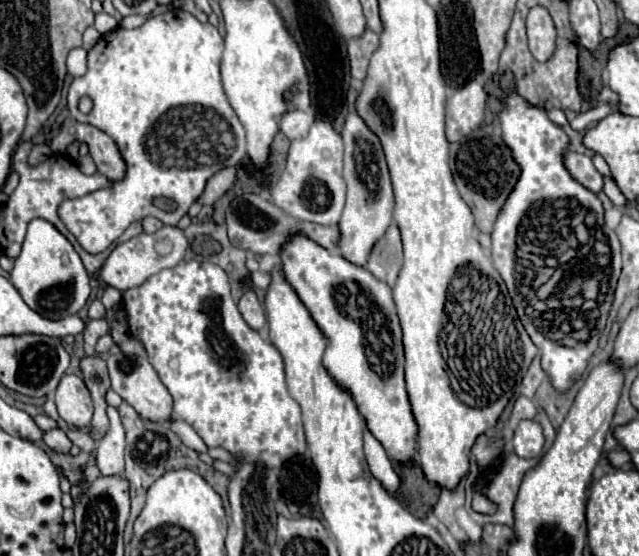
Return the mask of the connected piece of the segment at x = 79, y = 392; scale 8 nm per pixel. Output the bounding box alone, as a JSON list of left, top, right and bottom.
[55,376,93,428]

